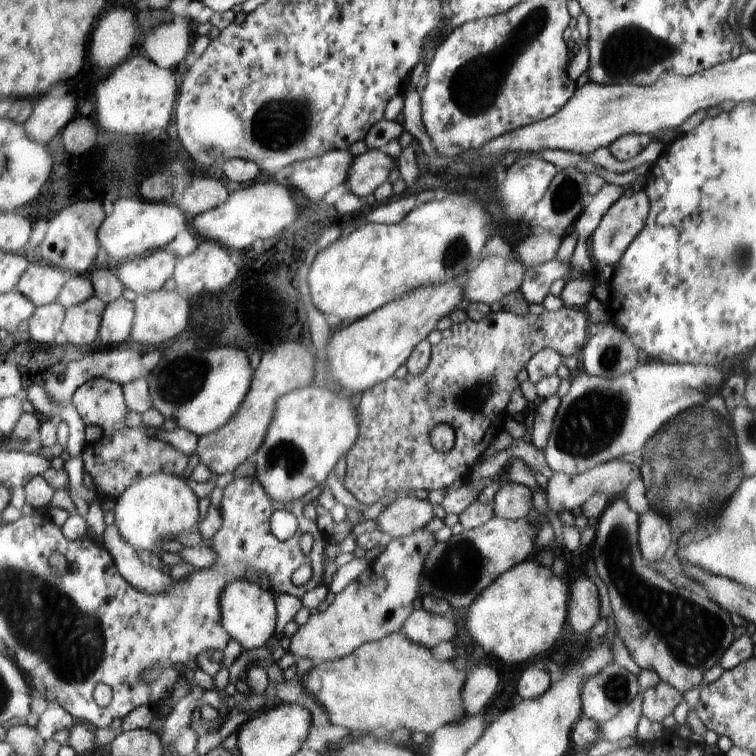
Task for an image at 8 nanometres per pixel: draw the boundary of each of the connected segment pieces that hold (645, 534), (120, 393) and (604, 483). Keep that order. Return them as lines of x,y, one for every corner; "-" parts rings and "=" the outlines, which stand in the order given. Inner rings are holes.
652,509
640,515
640,548
649,563
663,560
672,543
670,527
665,517
=
105,378
87,381
78,389
73,402
87,426
100,426
104,436
126,431
131,408
123,385
=
611,460
577,475
554,473
552,478
543,483
550,510
560,516
563,512
571,513
574,508
580,508
596,493
607,494
611,500
622,496
628,484
636,478
641,478
641,475
642,472
636,465
623,460

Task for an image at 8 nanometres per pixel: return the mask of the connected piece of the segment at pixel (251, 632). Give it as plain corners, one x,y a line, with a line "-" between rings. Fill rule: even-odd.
234,579
223,590
221,600
223,627
231,636
232,643
238,642
244,650
252,650
264,646
264,640
272,636
276,622
276,606
274,598
268,590
246,579

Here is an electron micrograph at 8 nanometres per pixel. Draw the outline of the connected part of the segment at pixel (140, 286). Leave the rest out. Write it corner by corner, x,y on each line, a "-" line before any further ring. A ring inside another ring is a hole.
156,250
156,252
152,252
150,256
141,259
135,258
133,261
126,260
114,266
114,268
126,288
131,288
139,296
162,289
164,282
166,282
168,278
173,278
172,272
174,272
174,266
176,266
176,258
174,258
172,252
168,252
168,250

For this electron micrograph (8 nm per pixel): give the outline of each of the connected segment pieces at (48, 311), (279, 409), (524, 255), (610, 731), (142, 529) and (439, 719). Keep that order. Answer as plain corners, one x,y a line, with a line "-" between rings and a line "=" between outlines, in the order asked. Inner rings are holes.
60,302
40,307
30,320
31,342
52,344
63,331
67,308
=
309,384
287,392
278,400
274,420
262,446
255,452
254,462
254,476
272,500
291,503
321,486
338,458
355,444
359,424
348,398
350,396
331,384
325,388
=
536,232
526,237
519,246
514,247
512,254
524,264
531,267
555,258
559,241
552,232
=
640,693
614,719
610,719
600,726
600,734
603,740
617,741
618,738
632,737
632,734
636,732
636,724
642,716
642,696
643,694
=
159,473
144,477
133,484
117,500
116,524
122,536
138,550
152,550
155,544
163,545
174,539
178,532
192,532
198,526
198,497
190,486
190,481
172,474
=
403,632
389,634
379,641
365,642
350,656
318,663
301,679
305,690
326,709
330,722
348,728
358,737
366,734
386,736
396,730
398,724
402,724
410,732
424,732
430,736
440,726
458,722
460,716
464,714
462,710
464,680
466,680
464,672
458,672
452,661
437,660
432,655
431,649
416,644

